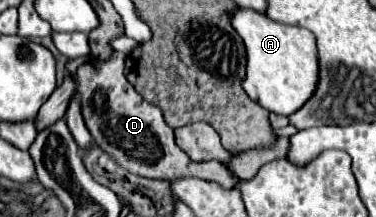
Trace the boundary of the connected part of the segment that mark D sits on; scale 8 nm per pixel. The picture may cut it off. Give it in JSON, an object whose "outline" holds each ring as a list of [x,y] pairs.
{"outline":[[[115,53],[107,61],[85,61],[77,69],[77,93],[81,95],[81,113],[93,141],[129,173],[163,181],[199,177],[215,181],[225,189],[235,187],[235,179],[225,165],[219,161],[195,163],[177,145],[173,129],[165,123],[161,109],[147,103],[127,81],[125,55]]]}

